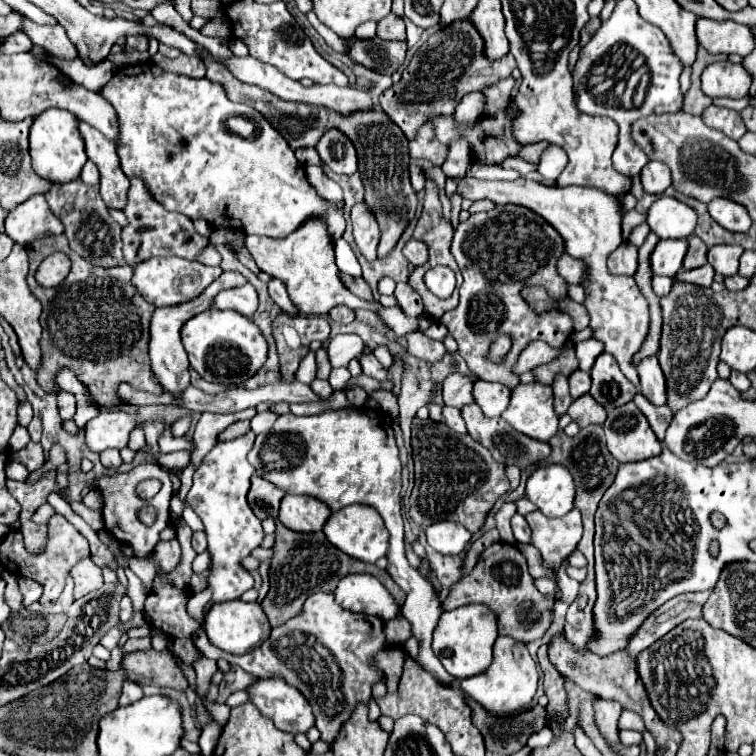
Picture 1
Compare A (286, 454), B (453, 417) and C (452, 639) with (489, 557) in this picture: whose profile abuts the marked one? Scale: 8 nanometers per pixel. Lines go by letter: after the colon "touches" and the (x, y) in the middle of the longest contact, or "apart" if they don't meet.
A: touches (440, 606)
B: apart
C: touches (483, 605)

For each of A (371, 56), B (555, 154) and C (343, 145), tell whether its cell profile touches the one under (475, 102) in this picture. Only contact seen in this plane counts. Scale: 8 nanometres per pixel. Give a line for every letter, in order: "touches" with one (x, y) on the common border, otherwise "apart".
A: apart
B: apart
C: apart

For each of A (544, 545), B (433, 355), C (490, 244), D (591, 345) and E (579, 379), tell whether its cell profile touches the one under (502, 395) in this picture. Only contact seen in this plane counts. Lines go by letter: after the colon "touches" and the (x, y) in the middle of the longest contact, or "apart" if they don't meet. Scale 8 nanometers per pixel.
A: apart
B: apart
C: touches (496, 381)
D: apart
E: apart

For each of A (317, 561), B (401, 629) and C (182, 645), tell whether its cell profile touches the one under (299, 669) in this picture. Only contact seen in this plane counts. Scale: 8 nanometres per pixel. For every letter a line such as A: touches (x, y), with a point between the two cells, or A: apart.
A: touches (301, 607)
B: touches (384, 633)
C: touches (196, 647)

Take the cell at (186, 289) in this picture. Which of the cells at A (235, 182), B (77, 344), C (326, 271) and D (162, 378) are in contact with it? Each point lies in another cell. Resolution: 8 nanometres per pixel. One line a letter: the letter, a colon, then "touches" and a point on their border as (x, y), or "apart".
A: apart
B: touches (137, 290)
C: apart
D: touches (198, 295)

